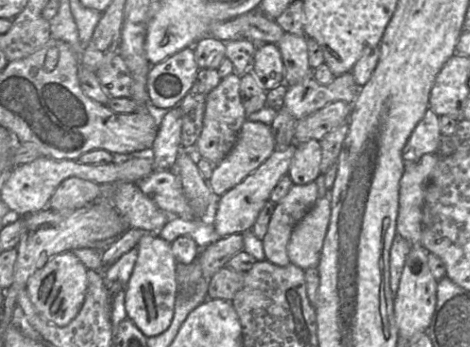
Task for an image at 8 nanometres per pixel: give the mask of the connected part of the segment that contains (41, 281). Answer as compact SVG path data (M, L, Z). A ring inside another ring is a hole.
M72 251L52 257L28 280L26 288L37 313L49 324L65 326L79 313L87 291L87 268Z

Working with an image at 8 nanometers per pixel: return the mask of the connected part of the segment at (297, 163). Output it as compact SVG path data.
M310 139L296 143L296 151L292 158L288 175L297 185L313 182L320 174L322 149L320 141Z

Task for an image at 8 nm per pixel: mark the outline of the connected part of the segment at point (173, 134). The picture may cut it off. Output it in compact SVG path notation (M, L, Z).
M176 106L159 113L159 128L152 151L153 171L170 170L181 147L183 114Z

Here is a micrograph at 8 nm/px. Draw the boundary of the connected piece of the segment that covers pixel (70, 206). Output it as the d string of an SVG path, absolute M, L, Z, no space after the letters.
M78 177L63 180L49 200L48 207L56 211L72 211L100 198L100 186Z

